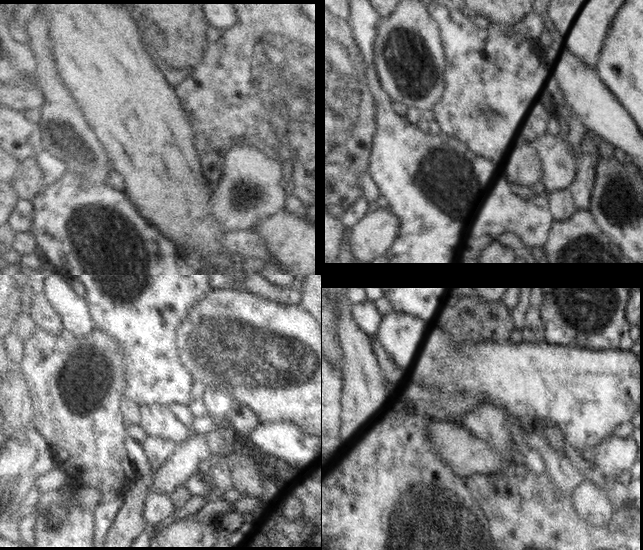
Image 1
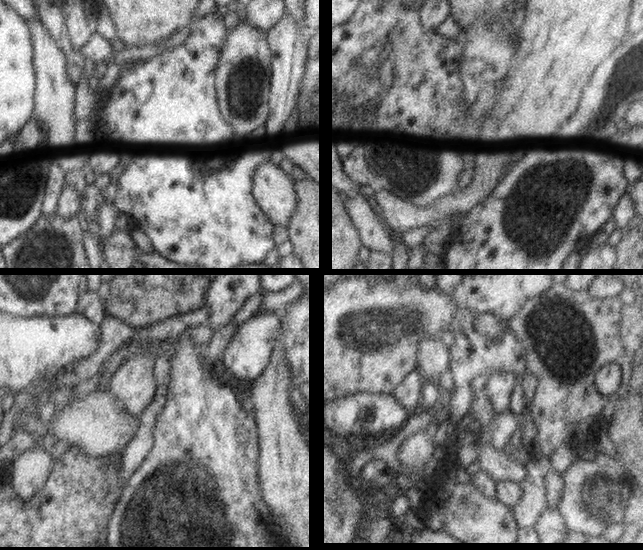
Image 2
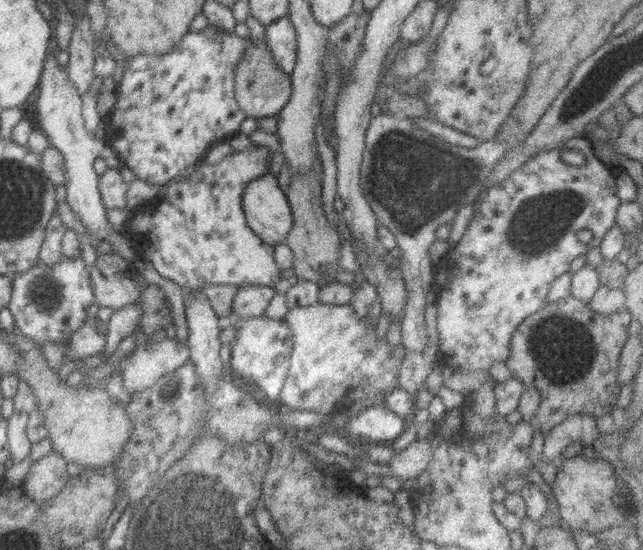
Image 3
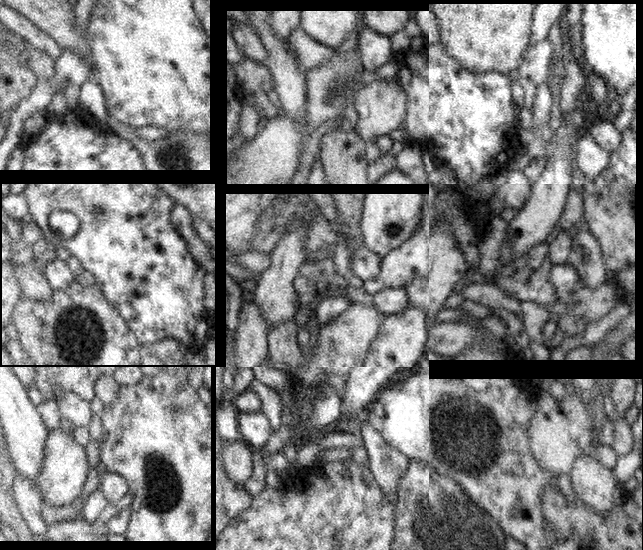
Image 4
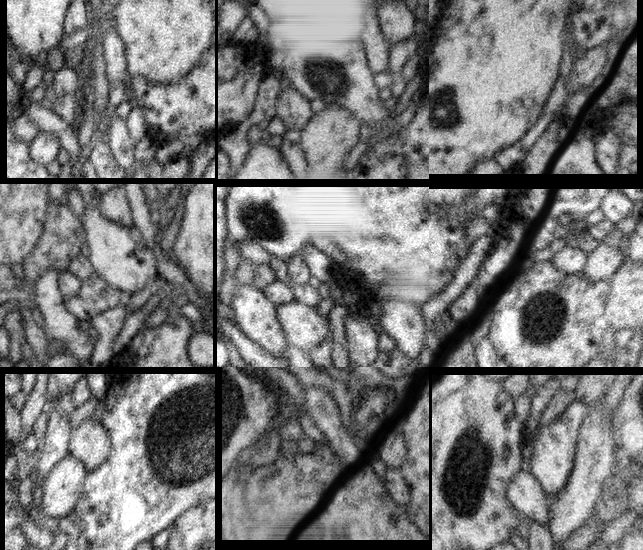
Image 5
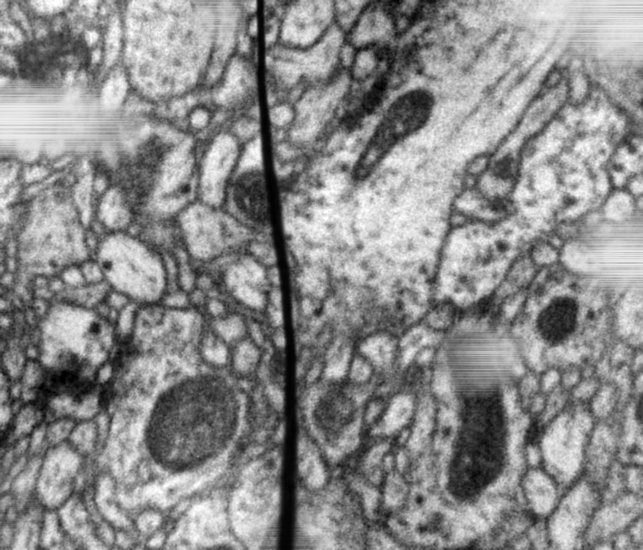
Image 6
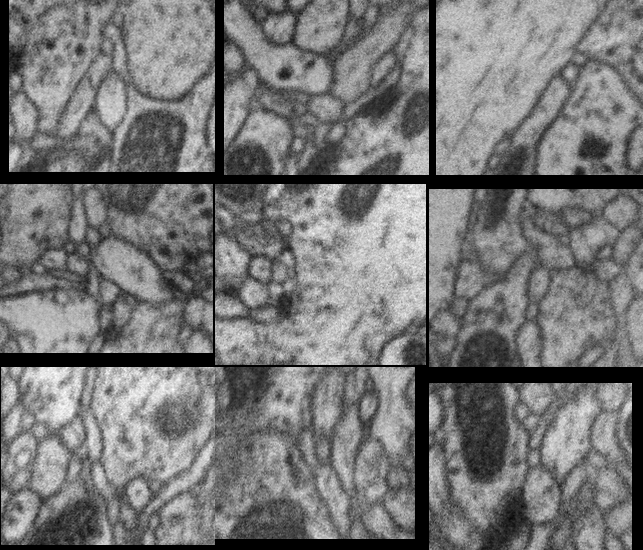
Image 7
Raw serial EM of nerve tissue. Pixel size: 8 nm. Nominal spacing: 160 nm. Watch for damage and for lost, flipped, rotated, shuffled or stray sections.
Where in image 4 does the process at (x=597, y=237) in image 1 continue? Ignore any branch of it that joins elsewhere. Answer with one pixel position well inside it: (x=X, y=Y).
(x=586, y=304)

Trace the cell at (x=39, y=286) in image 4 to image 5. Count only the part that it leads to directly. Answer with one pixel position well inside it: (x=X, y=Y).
(x=604, y=262)

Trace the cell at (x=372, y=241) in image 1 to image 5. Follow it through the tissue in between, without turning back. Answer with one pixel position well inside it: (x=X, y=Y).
(x=265, y=208)

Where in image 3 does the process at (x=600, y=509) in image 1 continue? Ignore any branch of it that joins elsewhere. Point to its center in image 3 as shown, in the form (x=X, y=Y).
(x=48, y=478)

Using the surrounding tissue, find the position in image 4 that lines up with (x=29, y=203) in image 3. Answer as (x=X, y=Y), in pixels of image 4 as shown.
(x=604, y=196)

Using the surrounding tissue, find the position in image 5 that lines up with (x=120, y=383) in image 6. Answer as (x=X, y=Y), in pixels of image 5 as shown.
(x=117, y=394)

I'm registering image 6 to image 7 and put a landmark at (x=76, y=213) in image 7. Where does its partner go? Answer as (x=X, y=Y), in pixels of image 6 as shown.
(x=86, y=227)

